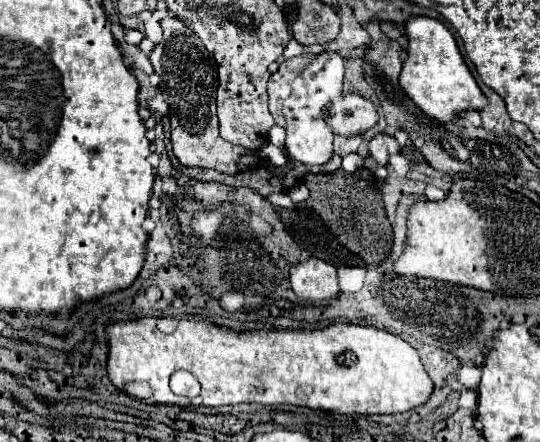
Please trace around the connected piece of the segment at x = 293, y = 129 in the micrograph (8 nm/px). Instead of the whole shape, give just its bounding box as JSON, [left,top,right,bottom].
[284,53,344,165]

